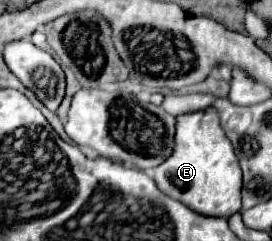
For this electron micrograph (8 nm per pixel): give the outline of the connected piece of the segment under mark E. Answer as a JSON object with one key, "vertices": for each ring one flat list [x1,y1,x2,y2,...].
{"vertices":[[214,107,176,117,176,147,172,155,154,169,154,181,168,197,188,203,190,209,202,215,230,217,240,211,240,163,230,139,220,127]]}

